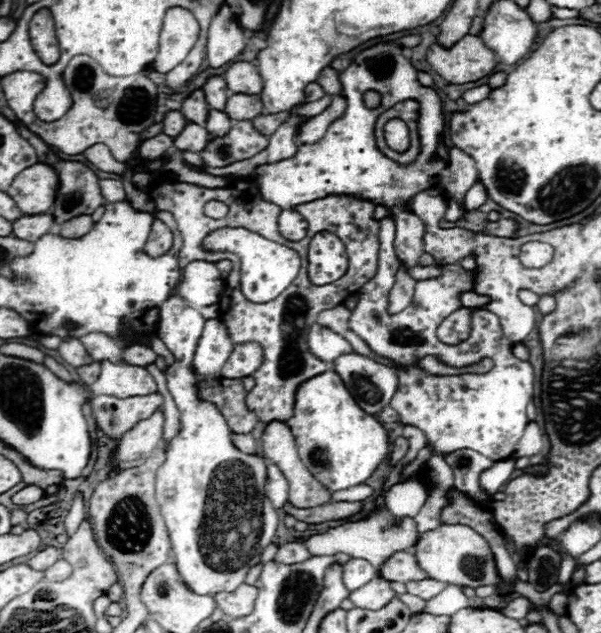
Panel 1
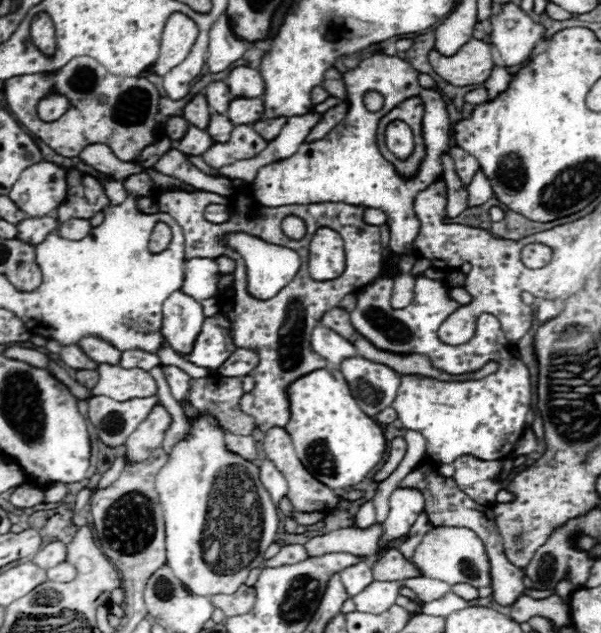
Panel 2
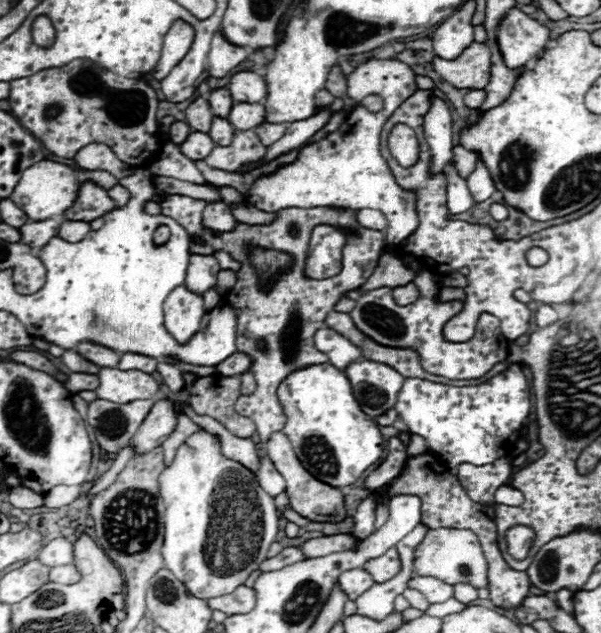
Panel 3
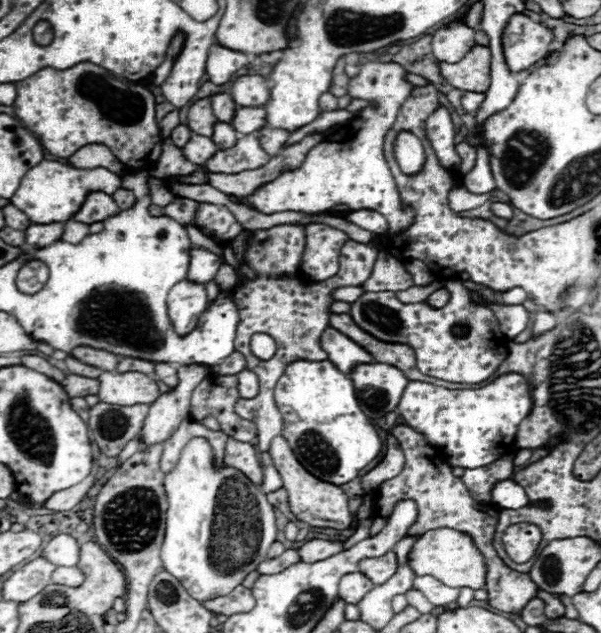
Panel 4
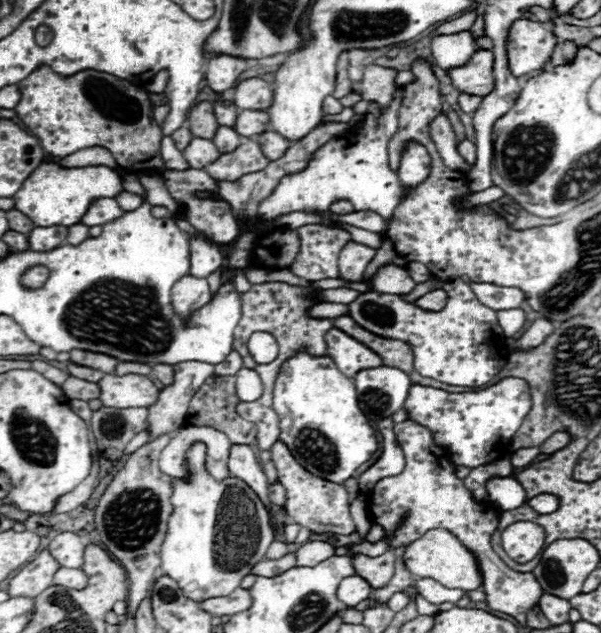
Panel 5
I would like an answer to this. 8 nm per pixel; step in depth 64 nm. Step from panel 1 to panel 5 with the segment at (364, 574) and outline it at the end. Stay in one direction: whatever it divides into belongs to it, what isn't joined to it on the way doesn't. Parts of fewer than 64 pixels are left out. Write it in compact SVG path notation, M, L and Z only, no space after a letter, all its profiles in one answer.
M348 576L346 580L342 580L342 584L338 586L338 600L342 600L346 606L356 606L362 600L366 600L372 594L372 588L366 580L362 580L360 576Z

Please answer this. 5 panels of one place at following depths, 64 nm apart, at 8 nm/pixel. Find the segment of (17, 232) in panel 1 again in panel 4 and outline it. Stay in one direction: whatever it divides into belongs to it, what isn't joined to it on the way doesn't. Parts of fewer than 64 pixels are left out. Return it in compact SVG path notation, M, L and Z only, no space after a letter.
M30 224L30 228L24 232L26 246L28 248L46 248L58 240L62 240L64 224Z

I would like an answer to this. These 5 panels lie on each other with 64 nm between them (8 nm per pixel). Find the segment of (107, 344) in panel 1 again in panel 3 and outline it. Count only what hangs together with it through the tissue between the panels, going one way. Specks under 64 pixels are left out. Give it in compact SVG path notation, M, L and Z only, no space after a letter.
M82 342L76 346L76 352L86 358L88 362L96 364L96 366L104 366L104 368L116 368L118 362L120 362L120 352L114 352L114 350L108 350L108 348L102 348L98 344L90 344L90 342Z

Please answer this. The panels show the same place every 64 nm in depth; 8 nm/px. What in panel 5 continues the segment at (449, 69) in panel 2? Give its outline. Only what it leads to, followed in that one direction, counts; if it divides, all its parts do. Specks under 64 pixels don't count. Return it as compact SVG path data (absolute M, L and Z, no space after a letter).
M476 50L466 68L454 68L448 76L460 92L484 98L494 88L494 54L490 50Z

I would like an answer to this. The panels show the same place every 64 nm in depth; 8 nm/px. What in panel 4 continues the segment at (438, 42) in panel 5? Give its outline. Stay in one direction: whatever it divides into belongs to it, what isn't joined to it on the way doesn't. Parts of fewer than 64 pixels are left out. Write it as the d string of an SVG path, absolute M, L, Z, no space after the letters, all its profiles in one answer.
M452 24L450 28L440 28L432 36L432 52L438 62L456 64L474 48L474 30L464 24Z

